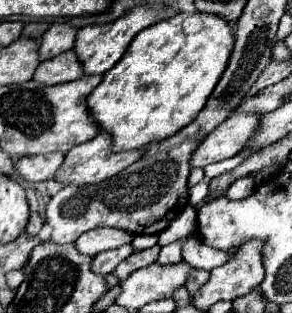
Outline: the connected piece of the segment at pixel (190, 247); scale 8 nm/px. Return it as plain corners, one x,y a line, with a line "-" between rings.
187,239
185,241
185,249
183,249
183,259
191,261
191,265
195,269
211,271
217,265
223,265
229,259
229,253
213,249
213,247
207,247
203,243
197,243
195,239

